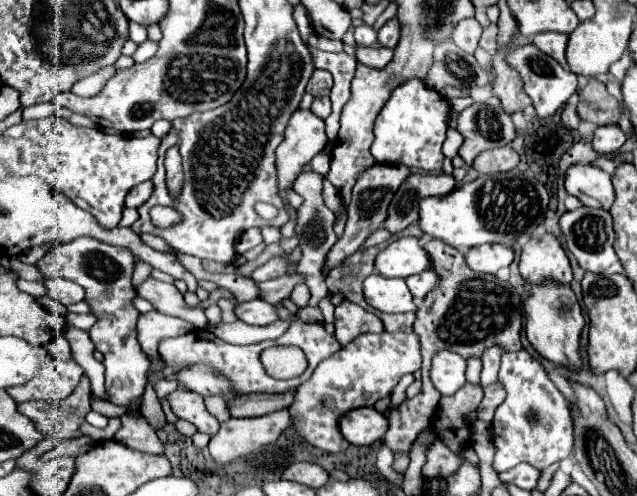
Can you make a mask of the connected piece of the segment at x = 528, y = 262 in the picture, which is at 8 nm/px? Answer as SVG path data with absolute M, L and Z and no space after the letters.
M546 233L544 239L532 239L522 247L520 273L528 283L572 281L570 261L560 247L560 241L550 233Z

